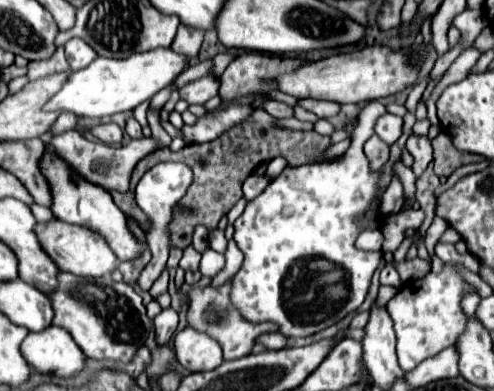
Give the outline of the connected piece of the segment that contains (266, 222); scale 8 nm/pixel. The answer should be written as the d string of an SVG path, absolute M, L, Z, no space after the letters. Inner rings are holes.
M368 102L358 114L352 144L342 158L332 162L288 166L260 196L246 204L246 210L234 222L234 240L244 252L244 264L232 278L230 290L230 302L238 308L244 320L254 324L272 322L286 338L304 338L340 322L364 302L372 274L380 266L382 252L356 248L356 238L362 230L378 230L382 226L380 218L384 216L380 212L380 204L384 190L380 188L380 170L372 172L362 148L374 134L374 122L384 112L386 108L382 102Z

